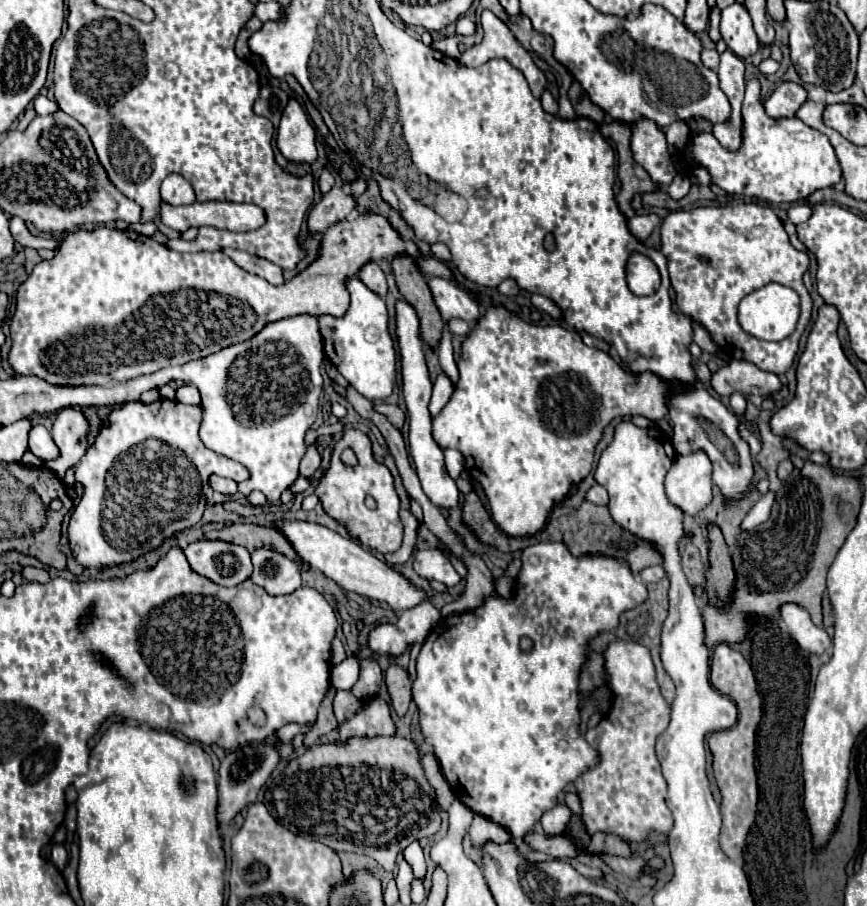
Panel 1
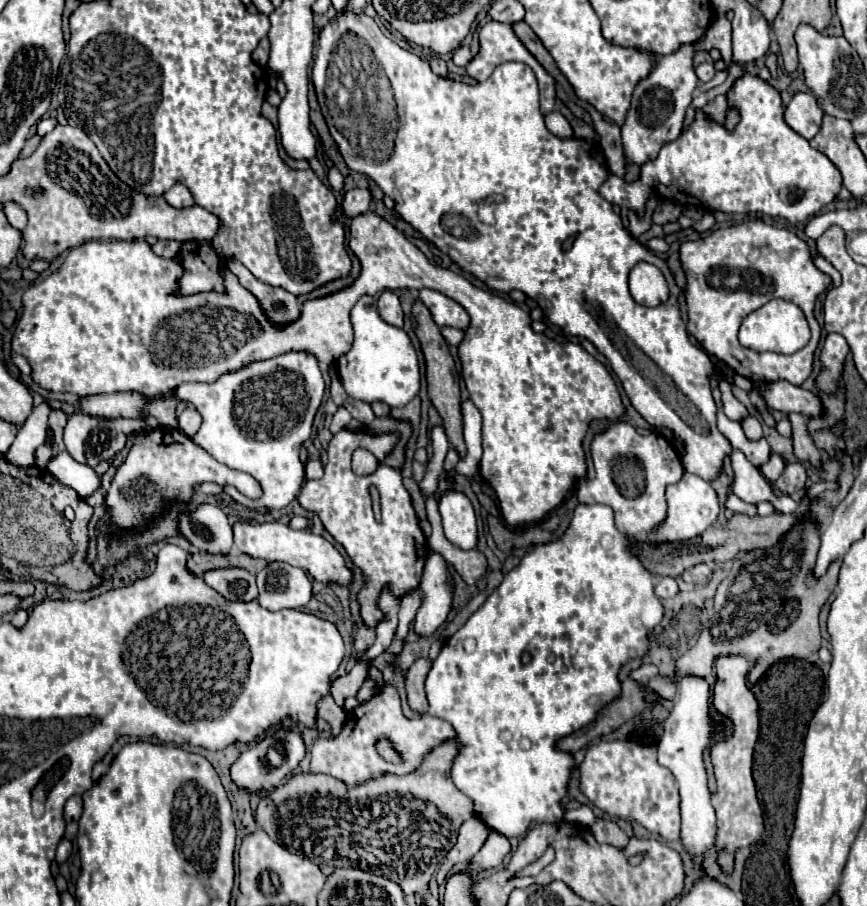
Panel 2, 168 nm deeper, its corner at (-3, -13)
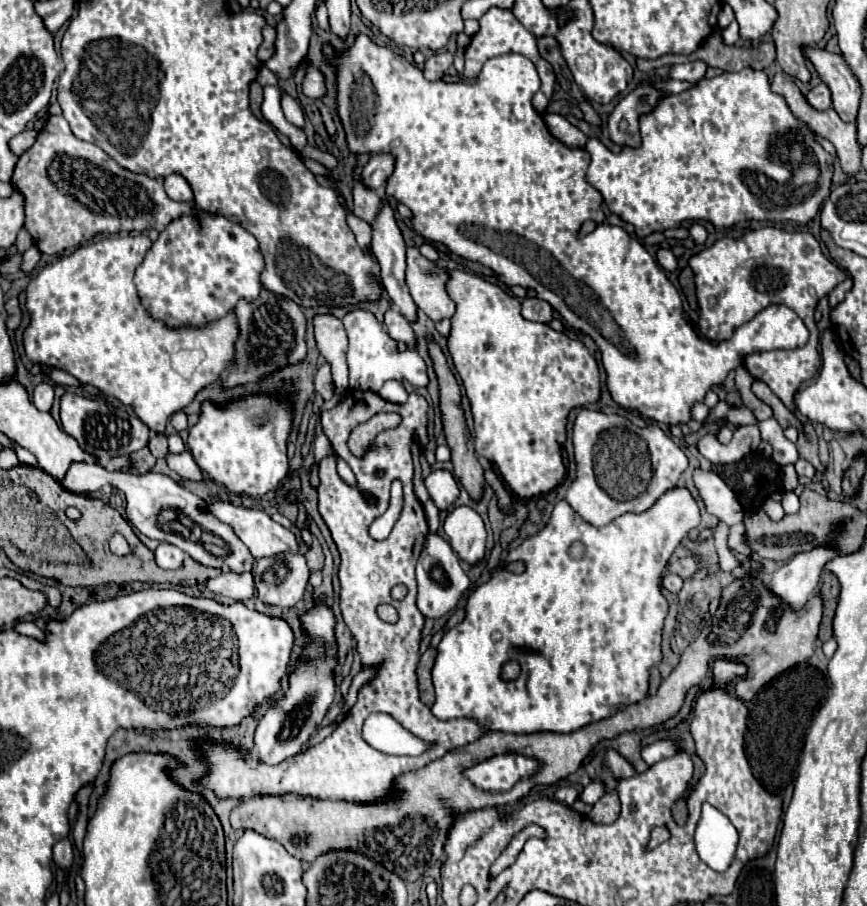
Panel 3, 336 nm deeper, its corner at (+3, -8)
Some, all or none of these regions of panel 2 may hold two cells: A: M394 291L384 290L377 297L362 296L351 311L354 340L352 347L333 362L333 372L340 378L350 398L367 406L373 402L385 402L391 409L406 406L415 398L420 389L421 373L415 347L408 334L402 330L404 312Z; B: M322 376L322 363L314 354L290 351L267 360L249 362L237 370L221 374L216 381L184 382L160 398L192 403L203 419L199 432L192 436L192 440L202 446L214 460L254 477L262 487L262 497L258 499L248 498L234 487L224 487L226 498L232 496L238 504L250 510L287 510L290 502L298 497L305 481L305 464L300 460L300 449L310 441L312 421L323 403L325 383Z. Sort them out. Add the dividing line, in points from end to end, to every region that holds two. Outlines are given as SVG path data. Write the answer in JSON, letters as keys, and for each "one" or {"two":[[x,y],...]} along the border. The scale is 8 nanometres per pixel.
{"A":{"two":[[376,298],[377,313],[385,321],[401,327]]},"B":"one"}

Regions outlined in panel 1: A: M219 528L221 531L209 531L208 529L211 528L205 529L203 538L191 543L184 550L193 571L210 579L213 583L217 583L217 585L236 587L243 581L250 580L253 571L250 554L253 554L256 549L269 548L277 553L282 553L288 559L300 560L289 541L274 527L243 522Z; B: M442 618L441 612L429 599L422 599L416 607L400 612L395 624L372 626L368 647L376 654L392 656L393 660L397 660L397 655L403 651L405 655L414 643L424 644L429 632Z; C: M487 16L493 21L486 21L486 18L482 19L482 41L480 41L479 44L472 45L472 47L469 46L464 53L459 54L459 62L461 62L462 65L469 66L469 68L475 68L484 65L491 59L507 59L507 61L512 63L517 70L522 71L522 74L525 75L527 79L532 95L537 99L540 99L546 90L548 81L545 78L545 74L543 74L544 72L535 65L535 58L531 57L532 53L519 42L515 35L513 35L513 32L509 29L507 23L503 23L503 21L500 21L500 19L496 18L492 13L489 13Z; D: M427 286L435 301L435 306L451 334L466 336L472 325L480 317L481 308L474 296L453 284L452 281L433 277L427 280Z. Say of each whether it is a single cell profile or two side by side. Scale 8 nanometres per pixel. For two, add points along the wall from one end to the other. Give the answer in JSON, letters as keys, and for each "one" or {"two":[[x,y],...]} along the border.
{"A":{"two":[[202,539],[217,539],[239,544],[244,546],[250,553]]},"B":"one","C":"one","D":{"two":[[445,325],[455,317],[462,318],[471,325]]}}

